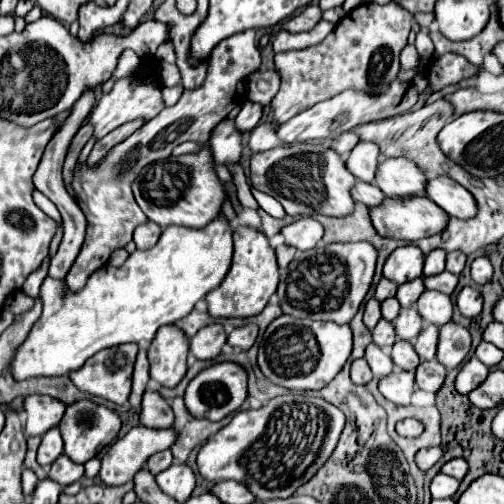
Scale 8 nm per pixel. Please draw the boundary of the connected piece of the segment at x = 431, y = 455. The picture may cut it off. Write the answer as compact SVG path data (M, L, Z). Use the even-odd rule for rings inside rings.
M437 446L437 448L423 448L423 450L417 452L415 462L417 462L417 466L421 470L429 470L433 464L437 464L441 460L441 456L443 456L443 448L441 446Z

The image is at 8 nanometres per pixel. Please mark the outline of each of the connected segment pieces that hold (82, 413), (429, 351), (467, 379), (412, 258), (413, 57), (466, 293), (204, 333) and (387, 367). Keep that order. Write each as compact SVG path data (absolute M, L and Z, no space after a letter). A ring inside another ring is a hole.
M83 398L83 400L77 400L67 406L65 416L59 422L59 428L63 434L63 442L65 442L65 454L73 462L85 464L87 460L95 458L103 448L107 448L117 438L117 434L121 430L121 420L113 410L99 406L89 398Z
M427 324L417 336L417 340L413 342L413 346L421 356L421 360L433 360L437 352L437 342L439 342L439 328L433 324Z
M471 358L459 372L457 380L455 380L455 388L461 394L469 394L471 390L475 390L485 378L489 376L489 368L479 360L479 358Z
M413 244L401 246L387 258L387 262L383 266L383 276L393 280L395 284L405 284L405 282L421 276L423 260L425 260L425 256L417 246L413 246Z
M407 44L407 46L403 48L403 52L401 52L401 68L403 68L403 70L415 68L417 62L419 62L419 54L417 54L415 46L413 46L413 44Z
M465 286L457 296L457 306L459 306L463 316L473 318L483 310L483 296L479 294L479 290L475 290L471 286Z
M209 324L209 326L203 326L191 338L191 352L199 360L211 360L221 352L225 342L227 342L227 334L225 334L223 326L221 324Z
M369 344L367 346L365 360L369 362L375 378L383 378L383 376L389 376L393 372L393 360L391 360L391 356L387 352L383 352L377 344Z

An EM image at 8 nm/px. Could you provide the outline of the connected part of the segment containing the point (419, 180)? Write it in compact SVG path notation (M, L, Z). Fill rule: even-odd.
M389 158L379 164L375 184L383 190L387 198L409 198L427 196L427 178L417 164L407 158Z

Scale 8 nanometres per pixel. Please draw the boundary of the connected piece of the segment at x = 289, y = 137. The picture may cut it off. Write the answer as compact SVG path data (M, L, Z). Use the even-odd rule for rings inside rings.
M395 78L387 92L383 92L381 96L369 96L367 92L359 92L359 90L345 90L339 96L333 96L329 100L323 100L319 104L315 104L313 108L301 112L299 116L291 118L289 122L281 124L277 128L279 138L285 144L293 144L293 142L309 142L309 140L321 140L327 136L339 136L347 130L353 130L359 124L367 124L367 122L375 122L375 120L383 120L383 118L391 118L395 114L403 114L407 110L411 110L419 100L419 92L413 86L413 82L403 82L399 78Z

